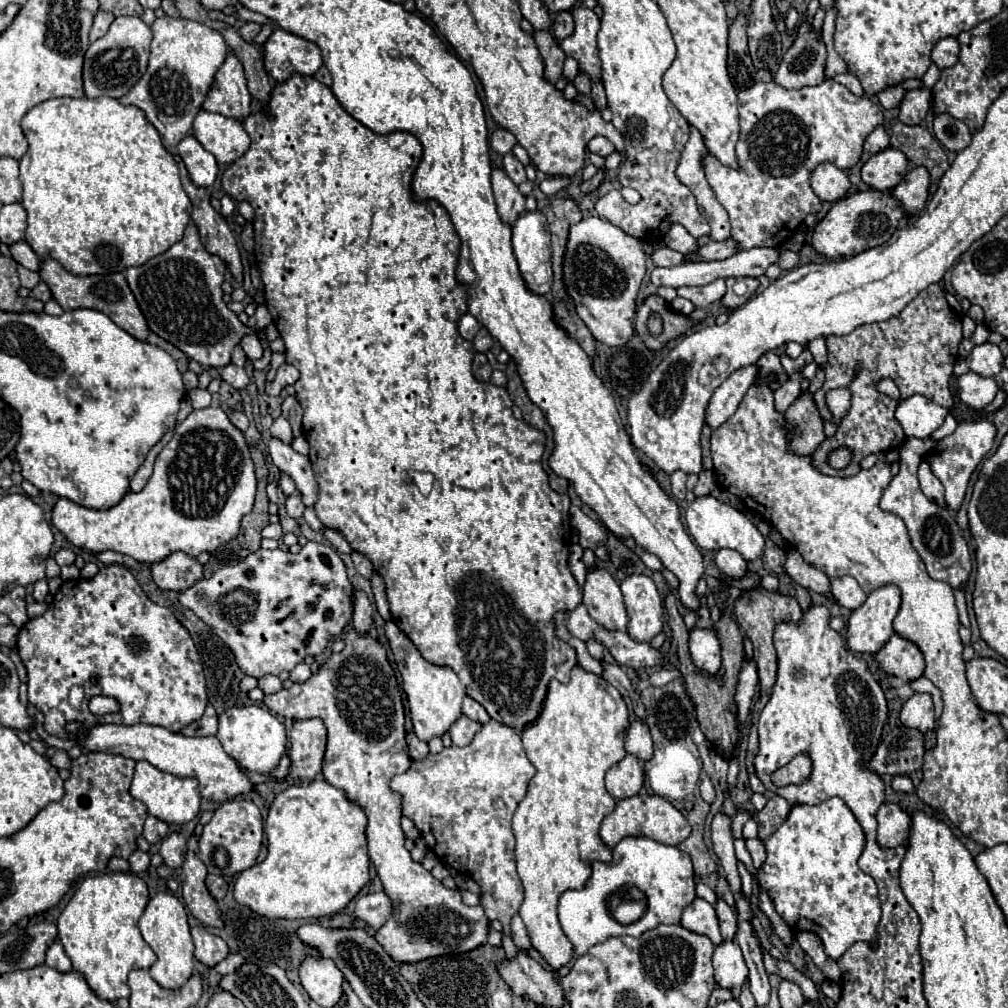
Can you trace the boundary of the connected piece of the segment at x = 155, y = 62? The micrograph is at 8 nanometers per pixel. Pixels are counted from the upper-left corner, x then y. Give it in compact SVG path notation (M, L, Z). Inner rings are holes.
M161 16L151 24L153 42L147 72L141 80L119 100L121 104L137 106L145 112L145 118L159 130L165 146L177 146L187 134L191 134L193 118L201 110L207 90L213 84L213 74L219 70L227 56L225 38L203 22Z

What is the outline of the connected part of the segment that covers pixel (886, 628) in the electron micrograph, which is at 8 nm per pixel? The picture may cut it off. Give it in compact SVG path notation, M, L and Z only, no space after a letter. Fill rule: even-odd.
M885 584L873 590L863 606L859 606L847 624L847 644L853 652L877 654L895 634L893 620L901 606L901 590Z

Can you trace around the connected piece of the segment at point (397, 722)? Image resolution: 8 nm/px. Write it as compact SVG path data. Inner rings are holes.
M347 630L345 636L345 648L339 654L331 654L331 658L319 666L319 670L303 684L293 684L289 690L279 690L277 694L265 696L265 706L291 720L309 720L309 718L321 718L329 732L329 748L325 752L325 764L323 764L323 778L333 784L335 788L345 790L345 794L359 802L369 818L367 824L367 844L369 844L369 858L375 864L375 870L383 882L385 894L391 898L393 912L391 918L377 930L373 936L387 954L399 962L399 964L411 964L421 962L425 958L435 958L443 954L463 954L469 952L481 944L487 942L487 930L489 920L483 914L481 906L467 906L461 900L461 892L449 890L443 886L441 880L433 878L429 870L425 870L421 864L411 860L409 850L405 850L405 834L401 830L401 800L399 794L395 794L389 786L391 778L395 774L403 774L411 766L411 758L407 754L407 740L405 740L405 708L397 684L397 676L387 662L387 650L385 646L365 634L359 634L357 630Z

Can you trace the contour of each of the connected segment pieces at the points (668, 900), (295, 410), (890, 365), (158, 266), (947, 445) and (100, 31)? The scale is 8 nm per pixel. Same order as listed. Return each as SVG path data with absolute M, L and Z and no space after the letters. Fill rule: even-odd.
M623 838L613 848L613 860L609 864L593 862L593 874L583 890L567 890L559 898L559 922L565 936L575 946L575 954L585 954L591 946L611 936L641 936L659 924L679 924L683 910L695 900L695 874L691 858L675 846L659 844L651 838ZM621 886L637 886L647 896L645 914L633 924L611 924L609 922L609 896Z
M287 396L283 402L283 416L291 422L293 426L293 436L301 436L301 418L303 418L303 410L297 402L295 396Z
M939 284L919 292L919 296L911 304L907 304L905 310L895 318L859 326L845 336L827 336L827 350L829 350L829 362L825 366L827 376L825 384L813 394L813 398L817 402L821 416L825 420L831 420L833 416L825 402L825 396L833 388L847 386L851 390L851 408L841 418L837 434L833 438L823 440L813 452L811 458L817 470L821 470L827 476L853 476L857 472L857 464L865 456L903 446L905 432L895 418L895 410L901 400L907 400L913 394L921 394L943 408L951 408L953 396L949 390L949 380L953 374L953 366L957 362L959 342L961 342L961 318L951 310ZM855 366L861 366L861 370L855 372ZM881 378L895 380L901 392L899 400L891 400L889 396L883 396L875 390L875 384ZM837 448L851 450L853 458L847 468L837 470L829 466L827 458Z
M189 224L183 240L171 246L165 254L151 258L143 266L125 270L125 278L149 330L183 350L203 368L227 366L231 362L231 350L239 344L239 340L245 334L255 332L243 326L237 314L223 302L221 284L225 270L227 264L219 256L209 254L201 244L195 224Z
M983 418L981 422L961 422L951 436L937 440L937 444L927 452L927 462L931 466L931 472L945 486L945 500L951 510L955 512L959 510L967 492L969 478L979 466L979 462L985 458L985 454L993 448L995 434L997 434L997 428L989 418Z
M99 10L99 12L95 14L95 22L93 22L93 28L91 28L89 40L91 40L91 42L99 40L99 38L109 30L109 26L111 26L113 20L115 20L115 16L113 16L111 12L103 12L103 10Z

